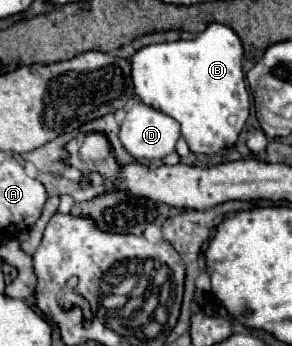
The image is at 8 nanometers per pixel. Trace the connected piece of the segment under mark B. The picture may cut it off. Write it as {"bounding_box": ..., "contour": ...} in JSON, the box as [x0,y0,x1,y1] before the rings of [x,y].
{"bounding_box":[131,23,251,155],"contour":[[[209,23],[195,39],[139,49],[131,57],[135,95],[143,103],[177,119],[181,135],[193,153],[213,155],[235,145],[249,117],[251,97],[241,61],[243,45],[237,33],[223,23]]]}

